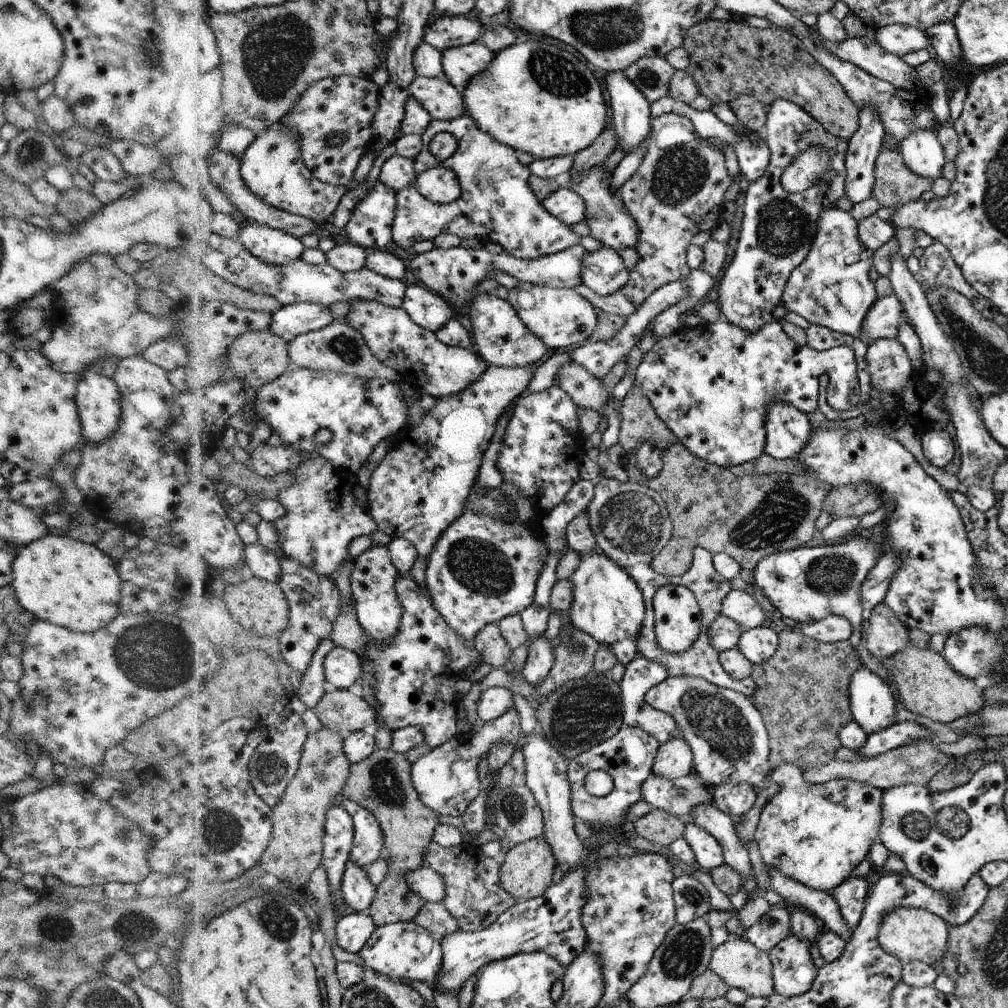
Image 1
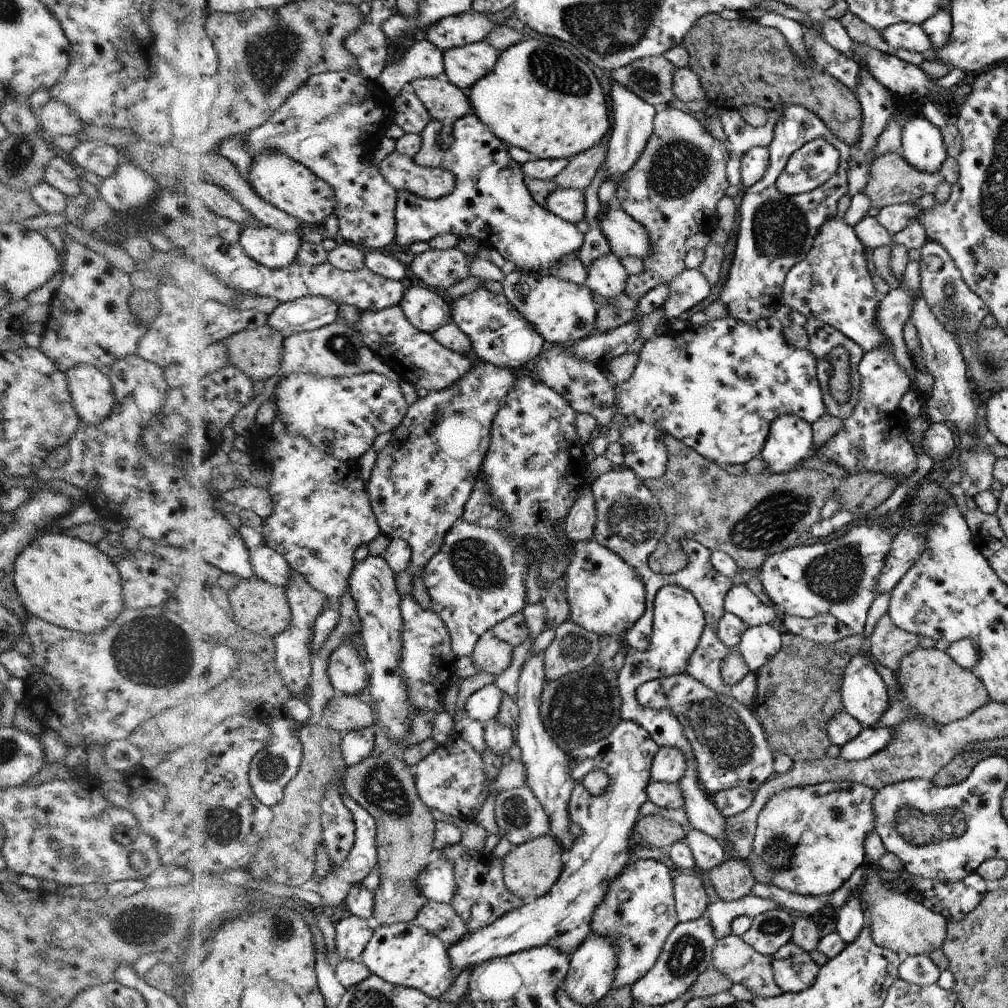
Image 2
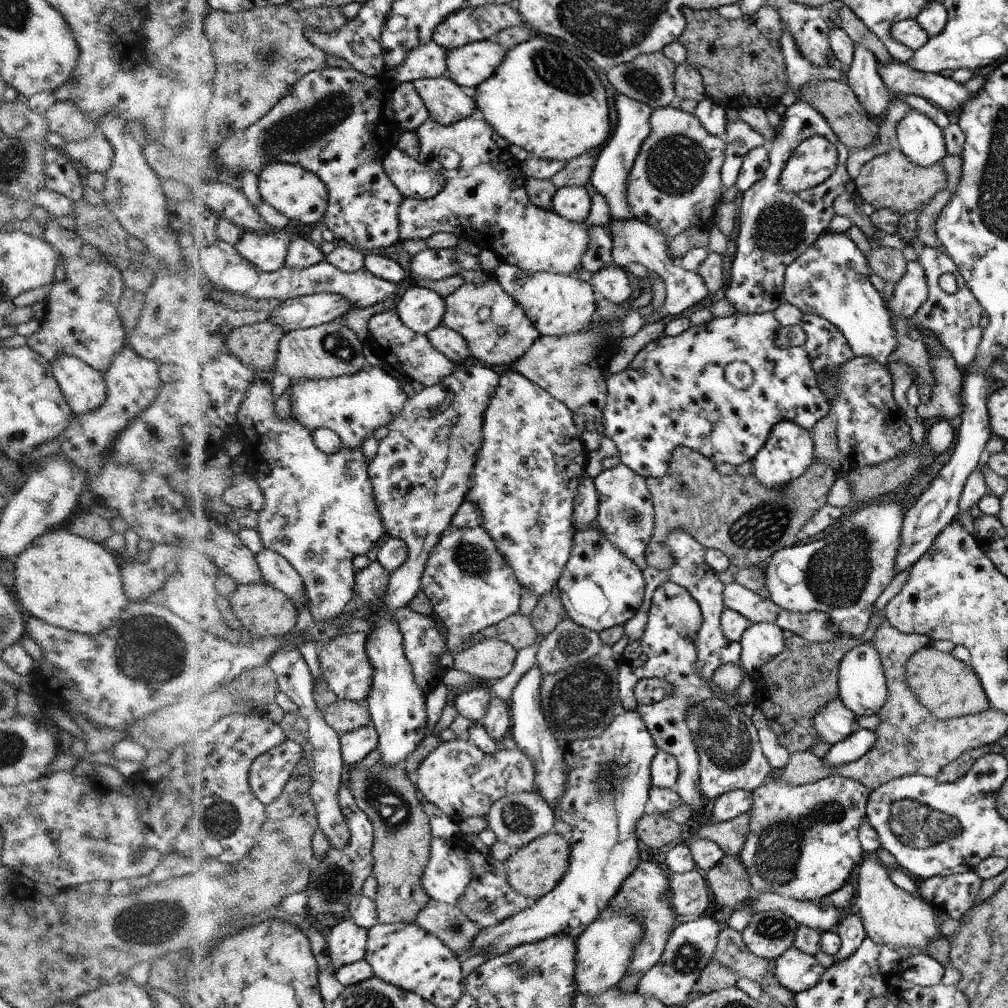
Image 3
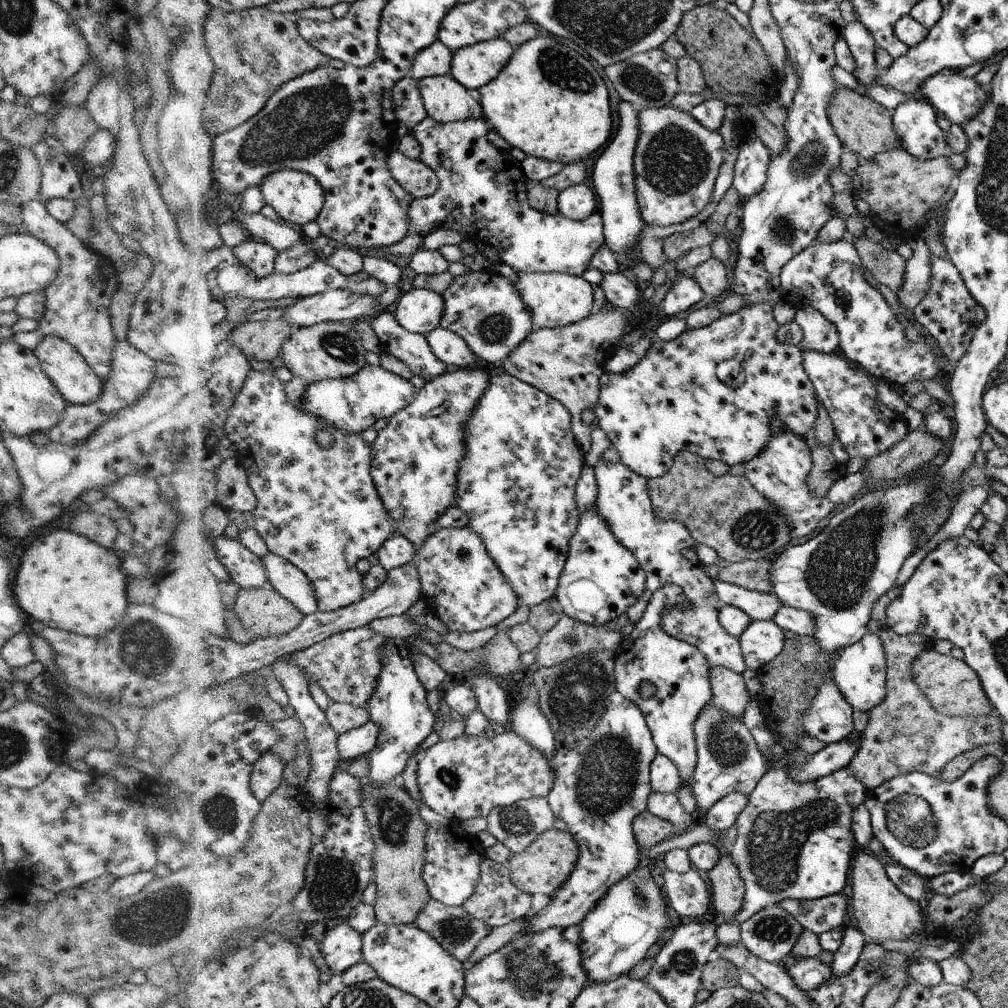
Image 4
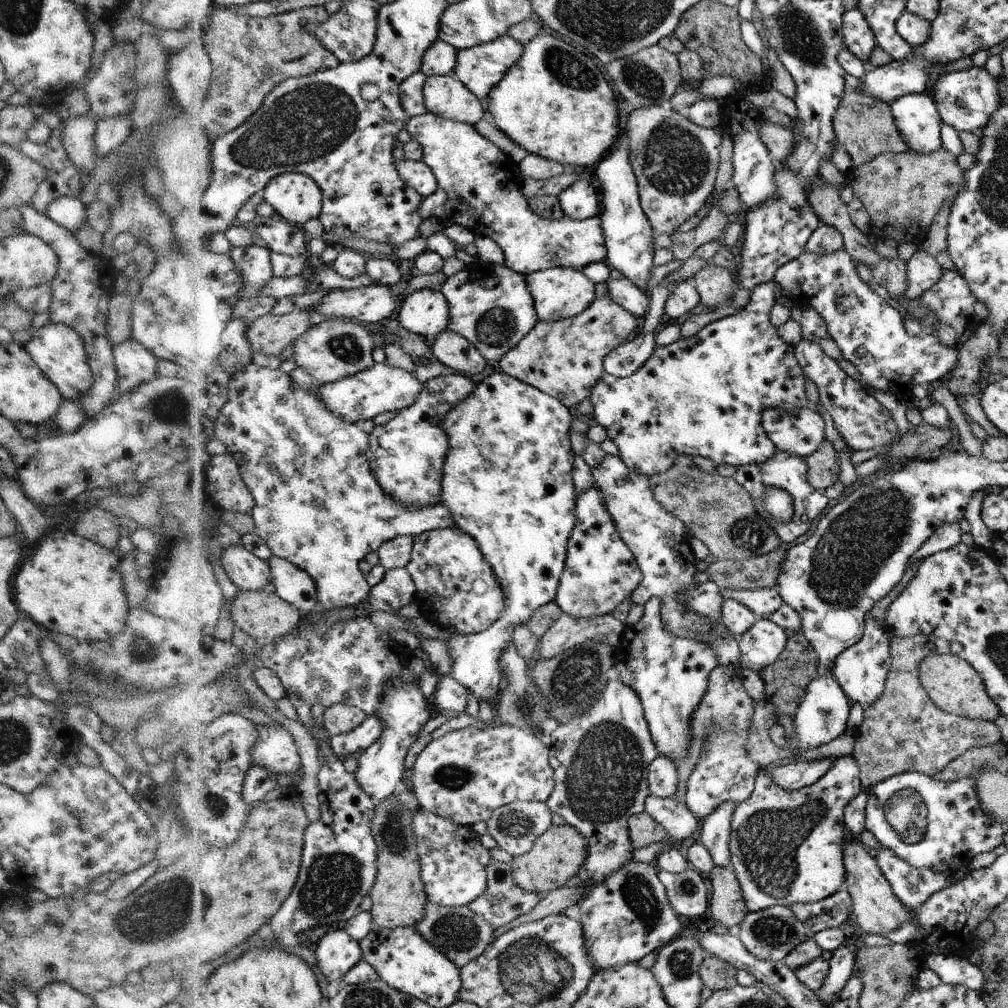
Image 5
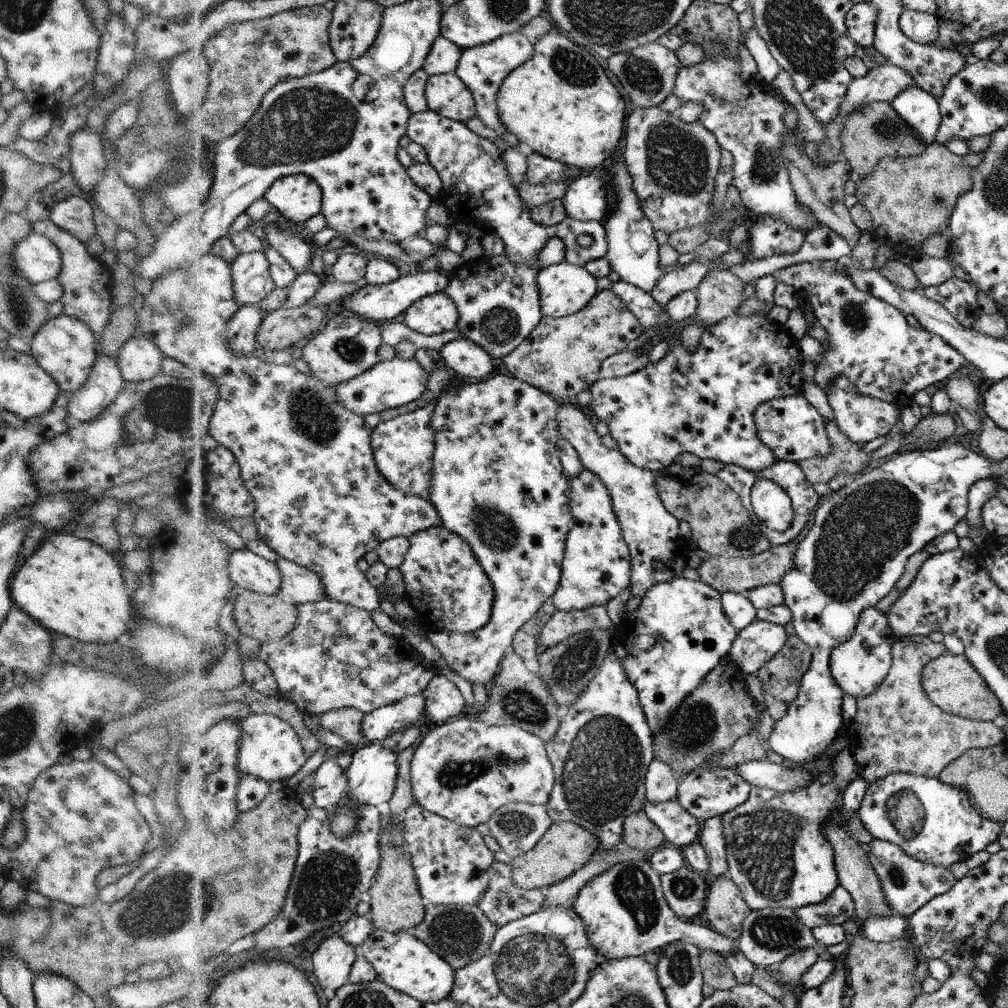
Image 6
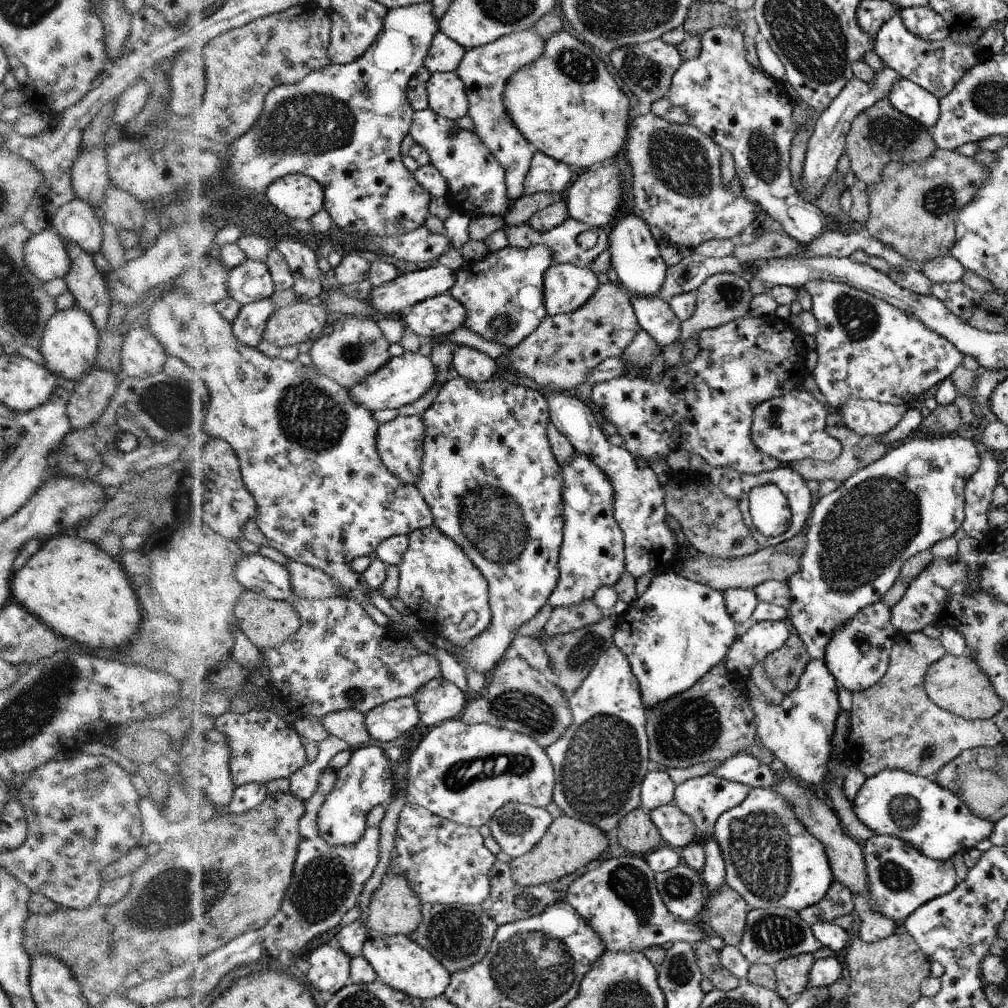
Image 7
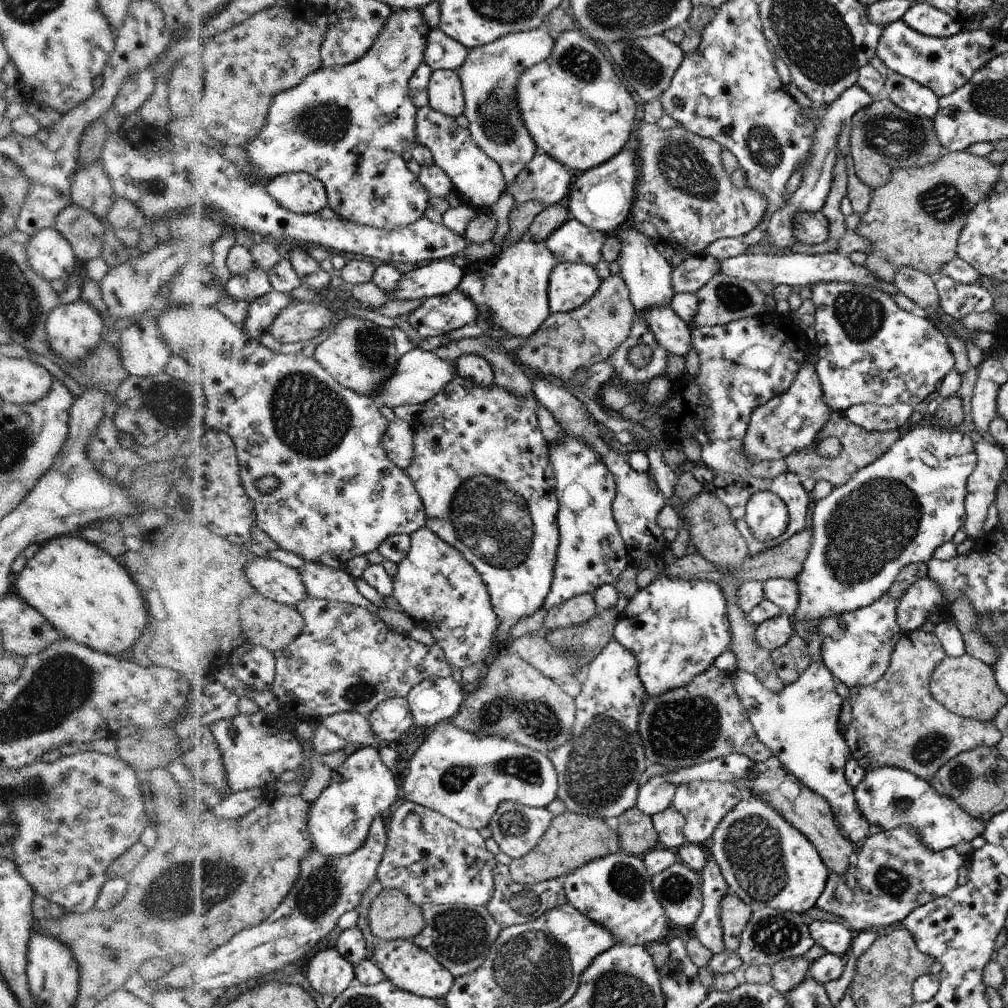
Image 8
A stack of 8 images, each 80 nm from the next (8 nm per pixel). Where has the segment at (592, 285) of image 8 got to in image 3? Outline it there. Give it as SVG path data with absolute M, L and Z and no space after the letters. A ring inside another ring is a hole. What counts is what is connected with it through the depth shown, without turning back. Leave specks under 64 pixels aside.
M502 260L495 270L494 278L522 306L526 316L542 337L561 337L579 333L595 322L598 297L594 287L574 274L526 272Z

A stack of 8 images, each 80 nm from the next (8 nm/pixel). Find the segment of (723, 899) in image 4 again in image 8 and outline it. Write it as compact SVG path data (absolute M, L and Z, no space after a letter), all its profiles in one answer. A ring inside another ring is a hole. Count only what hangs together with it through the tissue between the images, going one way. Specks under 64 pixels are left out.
M729 892L720 904L720 924L722 924L724 946L730 952L736 952L740 937L747 929L754 909L743 902L739 896Z

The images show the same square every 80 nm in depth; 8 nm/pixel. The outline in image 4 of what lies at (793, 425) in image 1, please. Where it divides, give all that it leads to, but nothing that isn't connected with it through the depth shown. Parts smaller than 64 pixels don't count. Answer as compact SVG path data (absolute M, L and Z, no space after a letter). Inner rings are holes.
M784 428L778 434L772 436L768 448L759 457L744 464L744 478L768 500L768 504L774 504L778 510L782 510L786 522L792 528L791 539L810 536L818 524L834 510L832 502L827 496L814 496L808 488L806 474L812 468L810 448L802 436L798 436L791 428Z

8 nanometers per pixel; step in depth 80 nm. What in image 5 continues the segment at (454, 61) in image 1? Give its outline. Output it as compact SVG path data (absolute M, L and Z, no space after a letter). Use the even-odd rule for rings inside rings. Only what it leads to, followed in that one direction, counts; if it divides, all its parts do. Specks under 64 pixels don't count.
M504 34L503 37L496 38L496 41L460 50L458 64L452 74L479 99L488 111L490 90L498 85L506 72L523 57L524 52L525 46L518 39Z

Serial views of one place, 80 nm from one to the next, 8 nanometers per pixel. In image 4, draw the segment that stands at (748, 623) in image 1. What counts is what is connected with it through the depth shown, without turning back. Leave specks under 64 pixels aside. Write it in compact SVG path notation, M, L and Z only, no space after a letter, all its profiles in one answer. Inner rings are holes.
M719 580L714 581L714 592L718 596L721 604L736 606L744 610L752 621L773 620L782 604L773 594L764 592L750 591L746 588Z

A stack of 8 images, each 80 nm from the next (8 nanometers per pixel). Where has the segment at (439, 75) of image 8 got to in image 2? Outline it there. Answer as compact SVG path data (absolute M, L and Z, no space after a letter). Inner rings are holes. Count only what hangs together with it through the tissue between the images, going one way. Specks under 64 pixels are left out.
M445 77L416 79L410 87L414 89L418 93L418 96L424 101L428 110L431 111L434 120L442 123L440 142L438 142L438 144L440 144L442 150L448 150L454 142L454 138L451 135L454 122L468 114L468 112L471 112L470 98L464 95L460 87L457 87Z

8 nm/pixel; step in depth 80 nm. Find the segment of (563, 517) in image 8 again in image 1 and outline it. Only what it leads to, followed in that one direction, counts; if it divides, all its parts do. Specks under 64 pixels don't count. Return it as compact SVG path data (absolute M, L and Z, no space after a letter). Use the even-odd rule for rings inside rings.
M597 550L580 555L580 558L581 561L570 578L573 584L573 601L568 623L589 634L601 645L608 646L617 660L626 666L642 656L638 636L642 632L646 616L643 591L626 568L609 559L604 553Z

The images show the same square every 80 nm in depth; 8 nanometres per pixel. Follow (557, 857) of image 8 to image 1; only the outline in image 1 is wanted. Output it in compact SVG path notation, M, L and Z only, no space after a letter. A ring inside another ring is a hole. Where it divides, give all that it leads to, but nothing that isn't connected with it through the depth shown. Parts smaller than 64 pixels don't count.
M543 836L518 843L508 850L505 860L501 864L500 878L502 878L502 885L512 894L516 902L542 896L553 883L556 864L558 862L556 862L554 852Z

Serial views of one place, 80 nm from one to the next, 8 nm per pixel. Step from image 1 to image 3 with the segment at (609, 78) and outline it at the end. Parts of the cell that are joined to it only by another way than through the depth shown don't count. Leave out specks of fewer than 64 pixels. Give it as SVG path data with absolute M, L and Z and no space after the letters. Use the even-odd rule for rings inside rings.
M622 93L615 95L614 106L616 107L616 120L614 121L616 128L612 130L611 136L600 148L589 182L598 193L601 192L608 200L610 221L627 221L630 217L633 217L627 198L628 182L630 182L629 174L634 168L636 157L639 156L643 142L651 134L651 116L654 113L654 108Z

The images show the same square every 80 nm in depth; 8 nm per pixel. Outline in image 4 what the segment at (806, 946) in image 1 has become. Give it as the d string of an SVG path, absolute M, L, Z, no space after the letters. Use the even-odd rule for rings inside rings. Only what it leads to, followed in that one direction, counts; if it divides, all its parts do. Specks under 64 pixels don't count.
M786 957L781 963L790 974L790 978L794 980L794 984L800 986L800 990L804 992L820 989L824 986L824 982L828 982L832 977L831 967L816 958L794 960Z

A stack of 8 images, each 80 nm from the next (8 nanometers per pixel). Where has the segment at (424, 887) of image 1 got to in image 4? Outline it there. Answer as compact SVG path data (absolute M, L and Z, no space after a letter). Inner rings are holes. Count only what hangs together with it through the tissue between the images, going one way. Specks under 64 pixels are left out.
M457 824L442 828L428 825L426 842L427 866L424 879L428 882L433 899L450 907L463 907L480 884L483 860L486 858L479 837L468 834Z

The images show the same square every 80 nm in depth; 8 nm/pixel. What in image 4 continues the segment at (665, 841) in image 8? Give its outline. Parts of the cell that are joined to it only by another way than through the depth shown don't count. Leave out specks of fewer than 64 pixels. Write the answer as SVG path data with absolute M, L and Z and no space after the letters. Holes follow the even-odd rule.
M652 792L651 797L648 798L648 812L654 814L656 818L670 822L677 832L682 833L686 832L695 819L694 814L684 810L675 793Z

